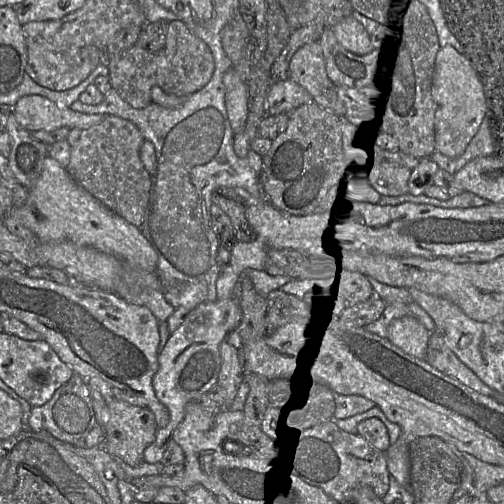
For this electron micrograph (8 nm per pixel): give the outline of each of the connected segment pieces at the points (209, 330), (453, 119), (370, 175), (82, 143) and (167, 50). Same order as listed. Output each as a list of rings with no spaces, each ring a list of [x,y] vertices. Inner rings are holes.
[[[234,297],[203,302],[190,310],[182,324],[170,334],[166,344],[158,354],[159,367],[152,379],[156,397],[169,410],[169,422],[166,426],[157,429],[155,440],[144,450],[144,462],[159,464],[168,440],[184,418],[186,405],[195,401],[217,383],[221,366],[220,343],[229,331],[238,326],[241,318],[242,310],[239,301]]]
[[[452,46],[440,48],[432,77],[432,99],[436,104],[434,116],[435,152],[454,159],[460,157],[478,132],[486,116],[486,99],[482,83],[465,55]]]
[[[383,162],[365,169],[366,181],[381,196],[408,194],[408,181],[412,170],[398,164]]]
[[[106,116],[104,120],[82,130],[79,140],[71,146],[71,155],[66,170],[87,192],[107,208],[140,227],[149,202],[152,175],[140,159],[140,148],[144,142],[137,126],[117,116]]]
[[[181,20],[169,23],[165,46],[161,51],[149,52],[135,45],[108,63],[112,88],[136,109],[145,108],[152,103],[151,89],[154,86],[177,96],[196,93],[210,81],[214,68],[214,58],[207,44],[195,36]]]

